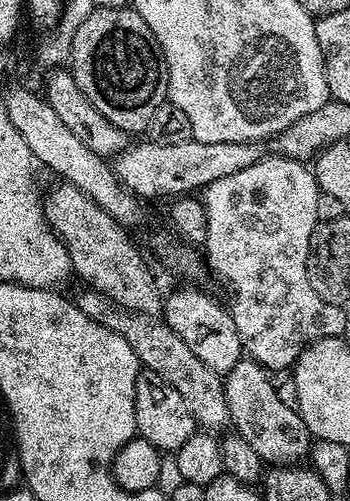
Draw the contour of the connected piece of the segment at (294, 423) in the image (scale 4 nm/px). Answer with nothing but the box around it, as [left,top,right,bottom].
[224,358,312,466]

